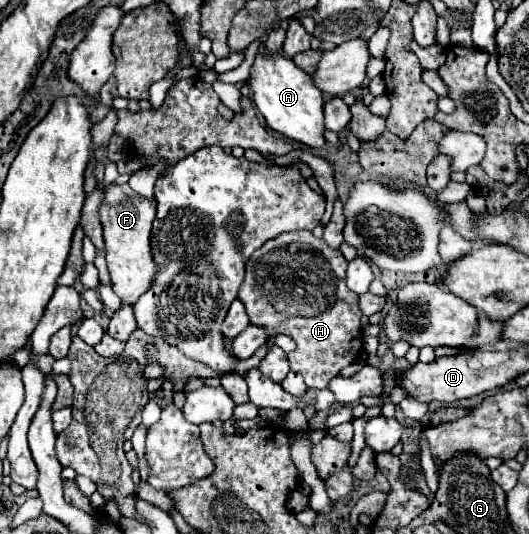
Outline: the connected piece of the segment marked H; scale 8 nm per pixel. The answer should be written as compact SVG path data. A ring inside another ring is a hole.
M311 231L283 233L267 243L263 243L247 261L245 281L239 287L237 299L245 305L247 315L253 325L265 329L267 337L275 333L287 335L295 341L295 351L289 353L291 371L303 375L305 383L315 389L323 389L331 377L337 377L339 371L359 359L363 351L363 333L361 333L361 309L359 297L351 293L345 285L347 261L341 251L335 251L325 245L323 239L315 239Z

